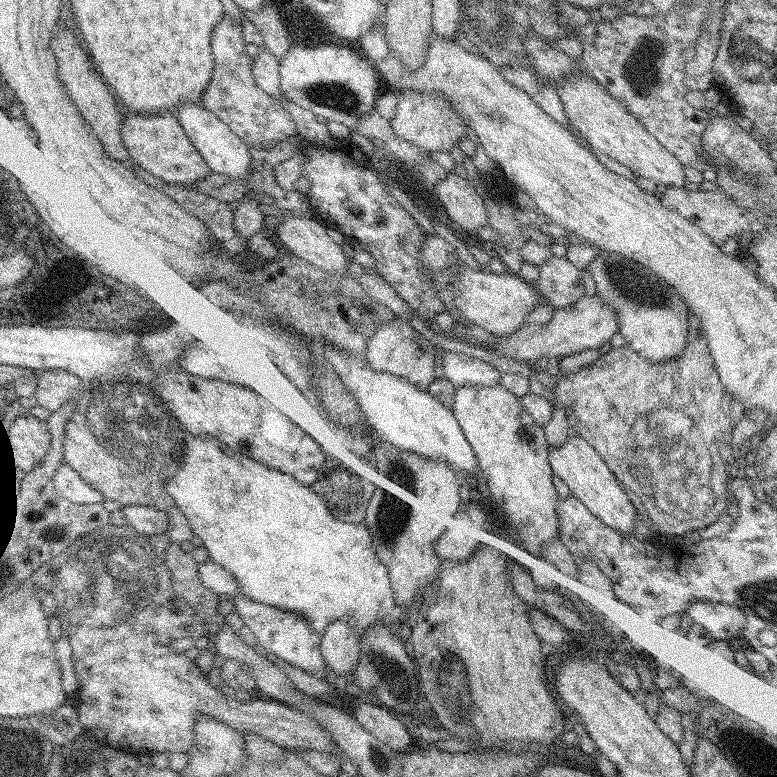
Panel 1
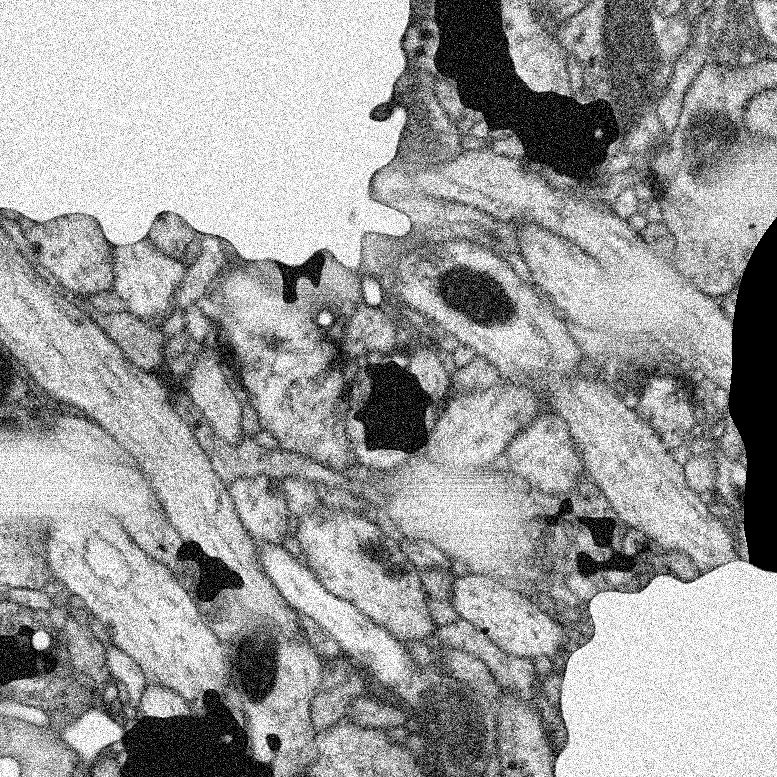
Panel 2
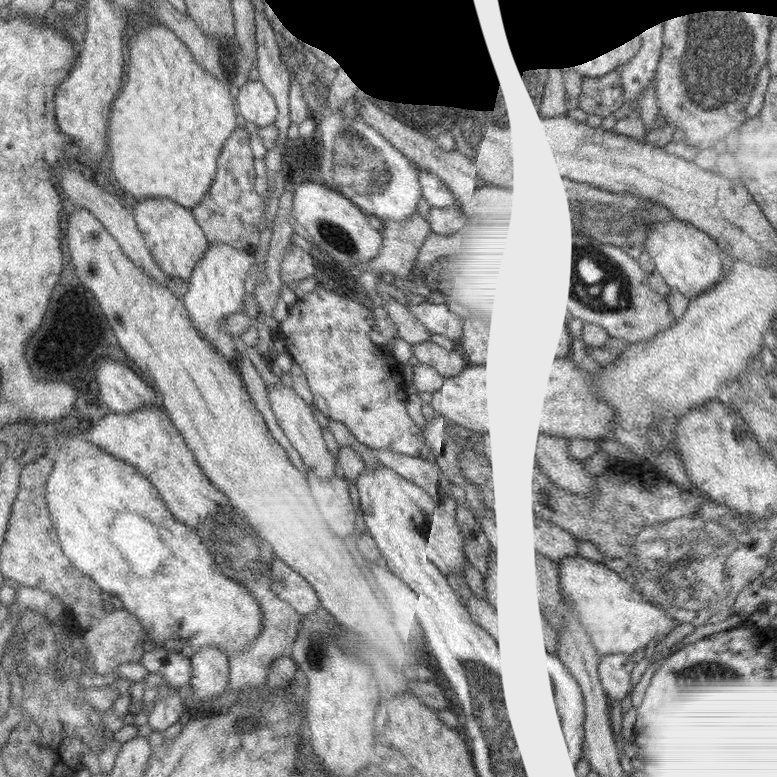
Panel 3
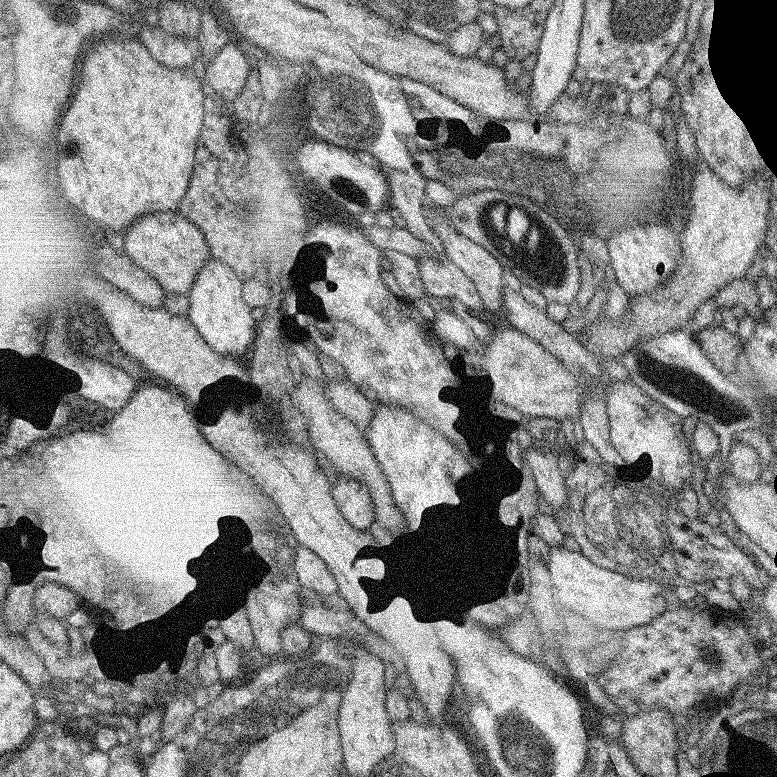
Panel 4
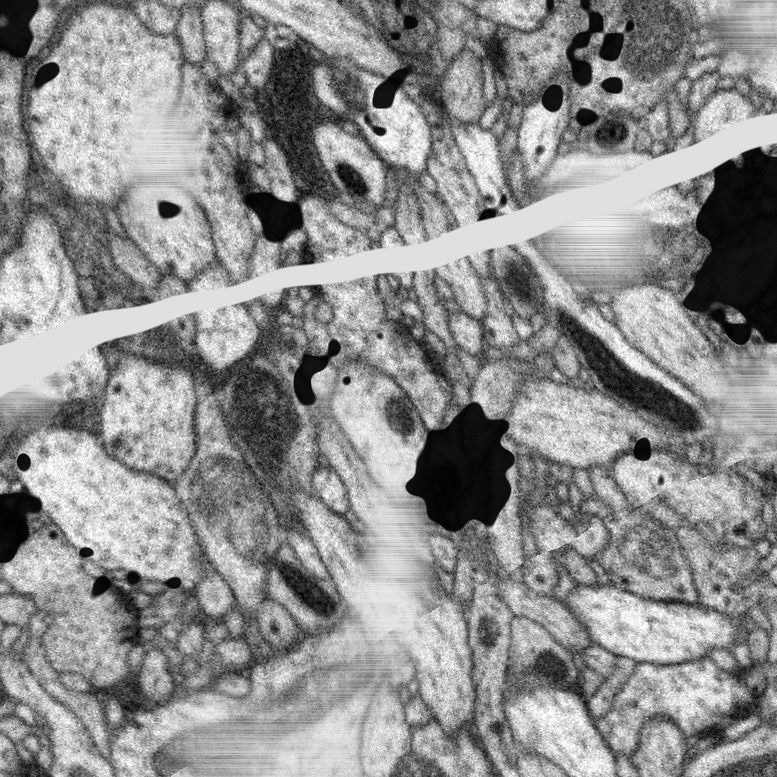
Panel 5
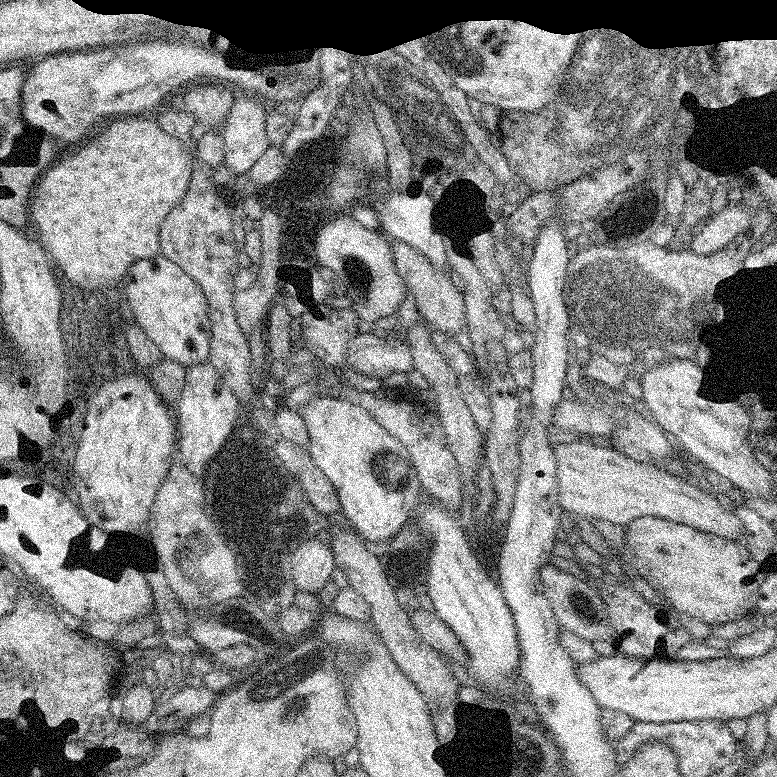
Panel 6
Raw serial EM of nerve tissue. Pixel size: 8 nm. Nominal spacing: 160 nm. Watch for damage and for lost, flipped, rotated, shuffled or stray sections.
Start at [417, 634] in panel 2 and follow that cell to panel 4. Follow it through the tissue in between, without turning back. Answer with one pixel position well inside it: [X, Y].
[438, 488]

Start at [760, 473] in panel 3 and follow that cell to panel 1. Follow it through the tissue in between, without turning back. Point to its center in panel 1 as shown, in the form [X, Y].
[648, 312]

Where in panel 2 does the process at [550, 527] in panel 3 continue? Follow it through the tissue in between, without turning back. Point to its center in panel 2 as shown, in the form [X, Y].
[424, 554]

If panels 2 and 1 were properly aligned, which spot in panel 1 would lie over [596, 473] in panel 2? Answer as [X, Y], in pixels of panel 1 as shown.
[722, 345]

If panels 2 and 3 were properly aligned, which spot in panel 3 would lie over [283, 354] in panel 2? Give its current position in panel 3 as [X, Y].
[330, 352]

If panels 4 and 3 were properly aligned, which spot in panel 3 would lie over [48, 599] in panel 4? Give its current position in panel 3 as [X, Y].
[9, 608]

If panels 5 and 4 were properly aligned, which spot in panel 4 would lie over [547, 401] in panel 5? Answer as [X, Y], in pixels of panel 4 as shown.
[561, 364]

